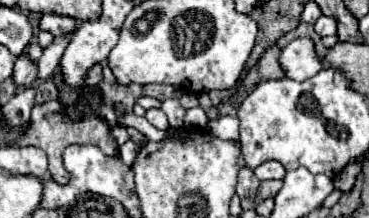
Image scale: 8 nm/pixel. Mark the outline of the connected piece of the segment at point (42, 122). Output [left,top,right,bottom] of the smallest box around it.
[16,101,118,183]

